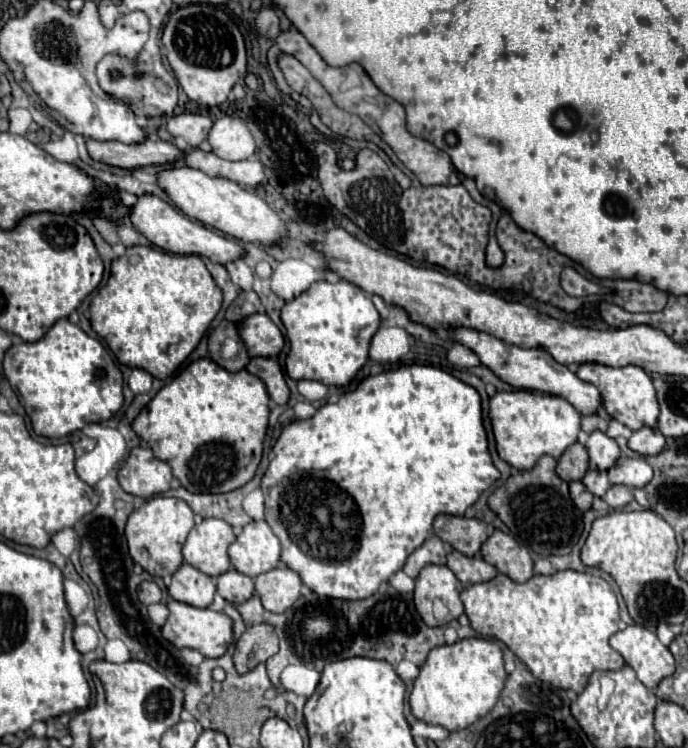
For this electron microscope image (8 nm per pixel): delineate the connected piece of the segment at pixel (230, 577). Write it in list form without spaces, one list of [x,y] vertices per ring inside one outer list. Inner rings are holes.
[[[229,569],[217,577],[217,593],[229,603],[241,605],[253,595],[253,579],[239,573],[237,569]]]

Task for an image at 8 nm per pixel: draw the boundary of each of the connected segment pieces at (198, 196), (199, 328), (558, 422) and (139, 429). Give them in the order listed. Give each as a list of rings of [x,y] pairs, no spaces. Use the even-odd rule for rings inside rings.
[[[175,165],[161,169],[157,173],[159,187],[167,193],[167,197],[173,201],[175,207],[179,207],[187,217],[197,219],[205,225],[211,225],[225,235],[231,235],[235,239],[241,239],[245,243],[261,243],[261,245],[273,245],[279,243],[281,235],[285,233],[285,221],[273,211],[261,197],[257,197],[251,191],[241,189],[239,183],[223,177],[211,177],[205,171],[191,169],[187,165]]]
[[[129,247],[123,257],[113,261],[111,277],[91,301],[91,327],[109,345],[117,361],[127,367],[139,367],[157,379],[171,377],[191,355],[207,333],[211,321],[221,309],[223,293],[215,285],[205,263],[197,255],[175,255],[155,247]]]
[[[503,391],[491,397],[489,417],[497,441],[497,453],[515,469],[531,469],[541,455],[559,459],[577,441],[581,413],[563,397],[537,391]]]
[[[205,357],[193,361],[149,401],[143,413],[139,413],[133,421],[133,431],[151,445],[157,459],[163,459],[171,465],[173,475],[191,493],[227,493],[253,479],[263,453],[267,419],[269,395],[265,383],[245,369],[229,373],[213,359]]]

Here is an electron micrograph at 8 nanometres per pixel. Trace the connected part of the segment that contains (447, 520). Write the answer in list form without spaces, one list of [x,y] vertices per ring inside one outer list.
[[[441,514],[433,523],[434,533],[454,550],[473,557],[487,539],[487,523],[479,519]]]

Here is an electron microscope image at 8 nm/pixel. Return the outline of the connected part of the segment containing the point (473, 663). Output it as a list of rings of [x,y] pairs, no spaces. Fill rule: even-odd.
[[[481,637],[461,639],[453,645],[441,645],[429,651],[421,673],[415,679],[409,705],[417,719],[441,725],[449,731],[459,731],[473,725],[495,707],[505,679],[503,653],[495,641]]]

